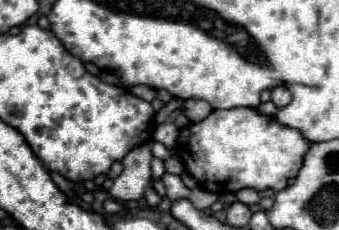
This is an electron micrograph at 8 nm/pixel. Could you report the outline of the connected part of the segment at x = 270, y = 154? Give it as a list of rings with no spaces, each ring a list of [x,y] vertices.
[[[246,107],[212,111],[204,121],[184,127],[176,143],[176,151],[180,151],[188,173],[202,189],[218,195],[236,193],[244,187],[256,191],[284,189],[288,179],[298,173],[308,147],[310,141],[296,129],[282,127],[274,117],[260,115]]]

